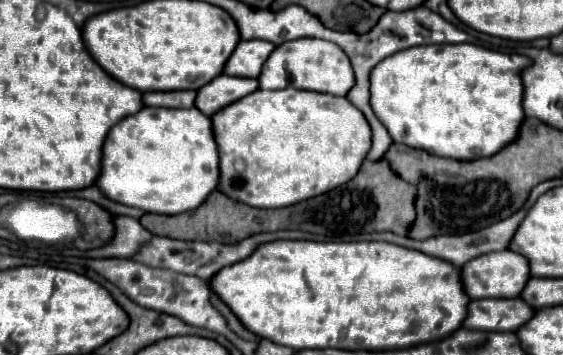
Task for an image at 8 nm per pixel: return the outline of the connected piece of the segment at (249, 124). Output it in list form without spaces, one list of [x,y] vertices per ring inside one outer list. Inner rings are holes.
[[[298,88],[256,90],[252,96],[244,96],[244,100],[228,104],[228,108],[220,110],[210,120],[220,158],[220,180],[216,190],[226,194],[230,200],[244,202],[254,208],[284,208],[346,184],[358,172],[366,152],[370,150],[372,134],[364,114],[346,98],[332,94]],[[236,160],[244,162],[242,172],[234,168]]]

